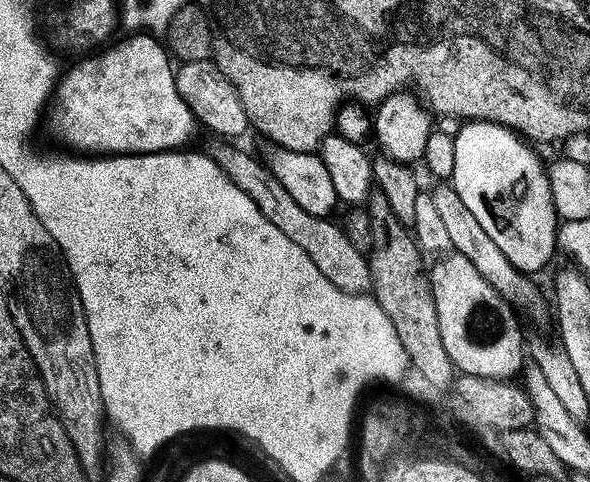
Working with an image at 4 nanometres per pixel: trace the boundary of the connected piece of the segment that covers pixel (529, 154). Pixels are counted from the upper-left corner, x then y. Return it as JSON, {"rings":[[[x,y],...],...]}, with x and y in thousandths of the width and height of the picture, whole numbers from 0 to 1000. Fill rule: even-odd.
{"rings":[[[825,249],[790,253],[769,282],[773,303],[773,344],[766,367],[766,386],[773,402],[780,402],[780,419],[800,436],[800,452],[820,469],[820,485],[847,510],[854,535],[868,544],[878,562],[893,568],[907,568],[942,525],[942,500],[949,459],[946,442],[939,436],[936,419],[936,394],[925,367],[922,340],[912,334],[912,324],[903,315],[900,301],[886,284],[864,266],[846,257],[831,257]]]}

